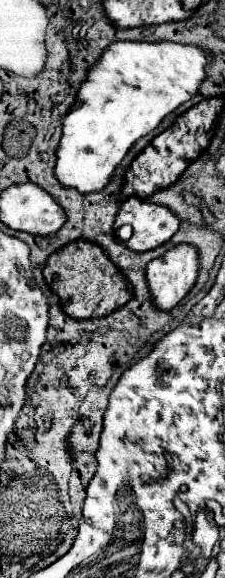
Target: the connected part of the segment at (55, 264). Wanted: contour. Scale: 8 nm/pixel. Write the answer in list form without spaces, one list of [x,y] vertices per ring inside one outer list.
[[[77,239],[73,243],[67,243],[67,247],[55,251],[47,259],[43,275],[47,285],[59,295],[63,311],[79,319],[109,315],[133,297],[133,287],[123,271],[109,259],[103,247],[87,239]]]

